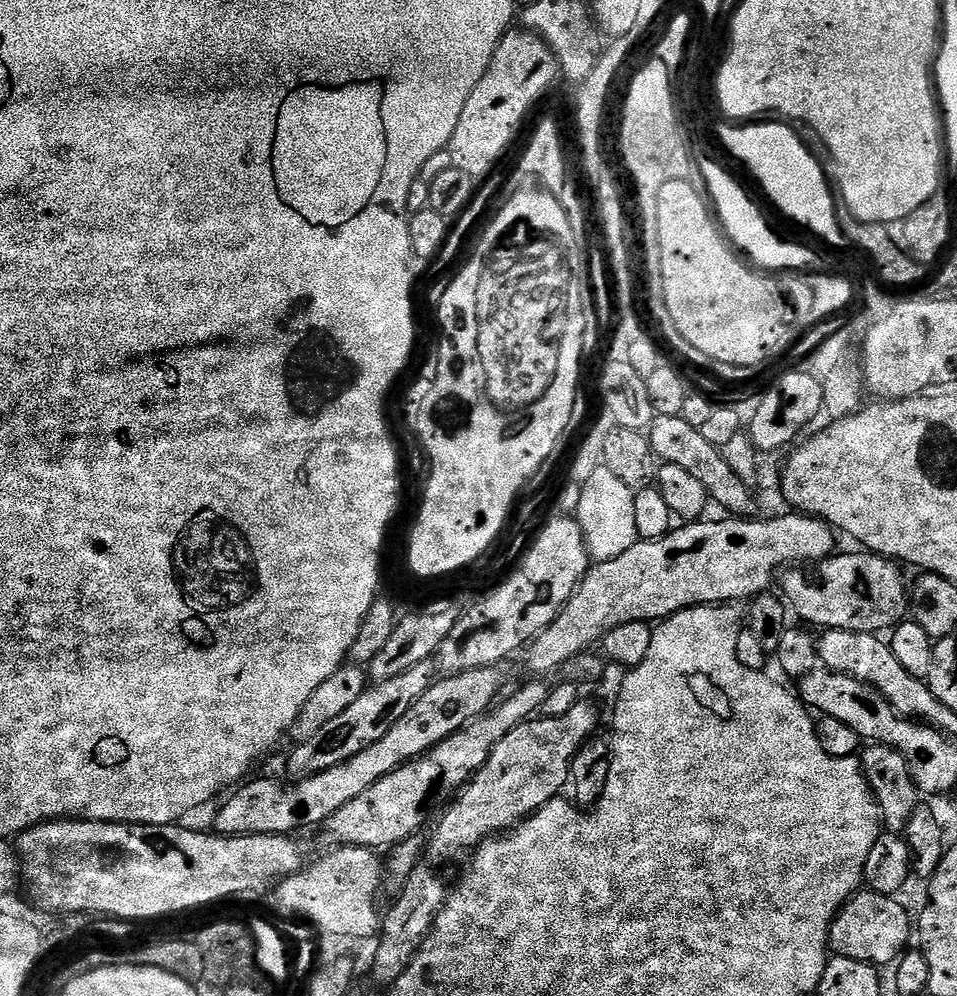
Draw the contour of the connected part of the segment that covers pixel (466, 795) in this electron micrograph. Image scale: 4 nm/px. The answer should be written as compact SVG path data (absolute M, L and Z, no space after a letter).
M582 698L574 705L573 709L561 716L545 716L533 718L519 724L486 758L486 762L476 771L475 776L462 788L459 794L447 805L448 810L444 817L436 824L432 832L432 840L427 841L426 852L429 857L436 860L456 860L459 856L467 857L470 850L482 840L501 835L510 828L534 815L539 808L546 806L546 802L557 799L563 788L570 784L571 766L575 756L588 740L597 735L596 727L600 724L600 712L588 701Z

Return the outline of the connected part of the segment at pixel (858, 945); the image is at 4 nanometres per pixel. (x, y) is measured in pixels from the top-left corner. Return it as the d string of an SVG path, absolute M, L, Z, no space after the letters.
M871 890L853 896L840 909L828 932L831 951L835 955L849 956L867 964L895 964L909 947L908 939L914 936L913 917L912 920L908 917L907 910L898 901L896 896L883 896Z

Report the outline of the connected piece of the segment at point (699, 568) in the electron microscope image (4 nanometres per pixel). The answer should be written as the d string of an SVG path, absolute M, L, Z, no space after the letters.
M791 515L776 516L773 520L701 518L673 527L656 540L639 539L634 546L630 546L630 550L626 550L626 554L618 554L618 558L593 563L580 581L575 594L564 603L564 609L527 649L529 670L537 672L540 675L537 677L540 678L544 678L547 672L559 673L568 661L595 649L592 647L595 644L597 647L604 635L614 630L614 626L626 626L626 622L659 622L687 608L728 606L733 603L731 600L751 601L752 597L765 595L771 589L768 587L771 586L776 571L778 576L781 570L793 566L812 566L821 560L827 560L837 551L838 536L831 524L815 516Z

